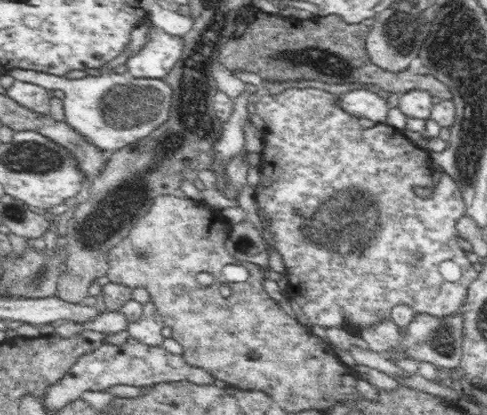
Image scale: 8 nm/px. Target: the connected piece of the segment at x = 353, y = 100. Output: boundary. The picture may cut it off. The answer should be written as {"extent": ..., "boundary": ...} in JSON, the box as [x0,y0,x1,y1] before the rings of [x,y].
{"extent":[338,89,388,123],"boundary":[[[367,89],[348,91],[338,96],[338,105],[358,118],[364,116],[376,123],[386,123],[388,104],[386,99]]]}

